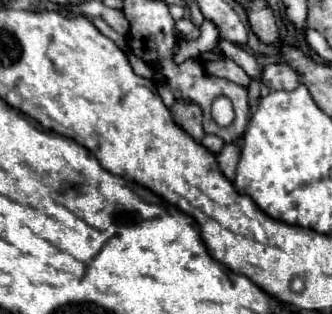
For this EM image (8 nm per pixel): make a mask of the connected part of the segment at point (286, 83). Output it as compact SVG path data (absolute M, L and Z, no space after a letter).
M276 63L276 65L268 65L264 67L262 75L260 75L262 83L272 91L272 89L282 89L282 91L294 91L300 83L296 73L284 65L284 63Z

